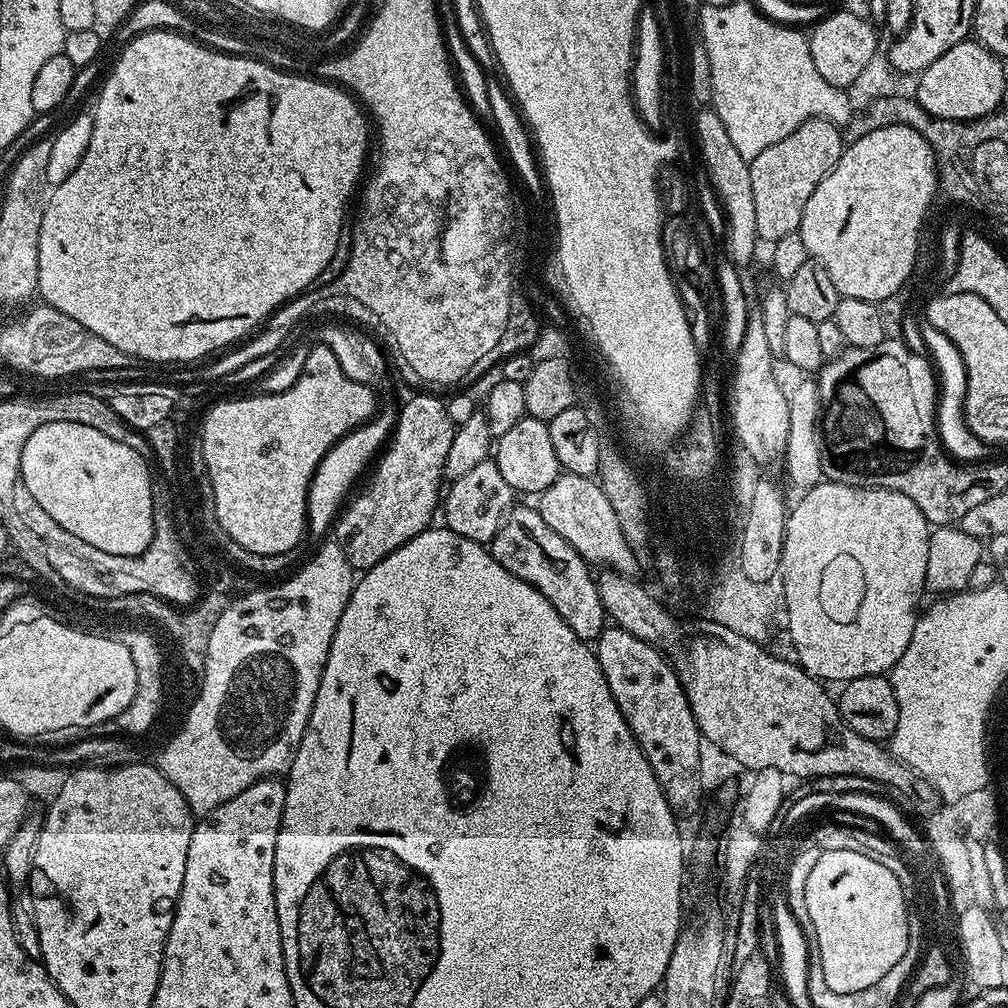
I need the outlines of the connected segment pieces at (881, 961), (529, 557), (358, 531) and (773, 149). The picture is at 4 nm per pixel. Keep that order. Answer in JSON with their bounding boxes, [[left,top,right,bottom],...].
[[806,848,905,992],[490,507,606,642],[334,394,456,569],[750,120,846,242]]

